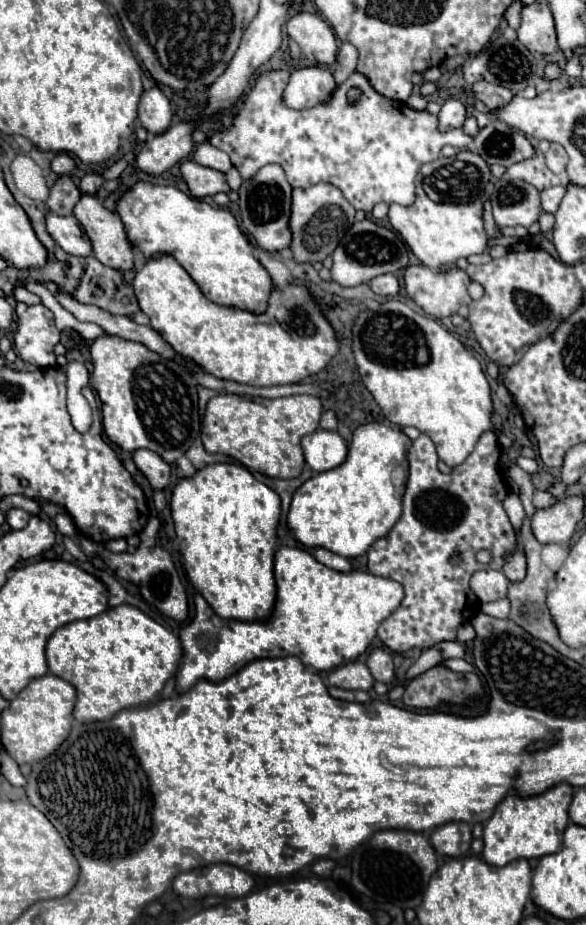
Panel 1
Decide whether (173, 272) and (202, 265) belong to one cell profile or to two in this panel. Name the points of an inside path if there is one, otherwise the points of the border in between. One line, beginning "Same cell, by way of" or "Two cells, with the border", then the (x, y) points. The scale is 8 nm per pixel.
Two cells, with the border (147, 261), (155, 258), (157, 255), (172, 255), (182, 265), (182, 268), (188, 272), (208, 300), (222, 306), (237, 308)

